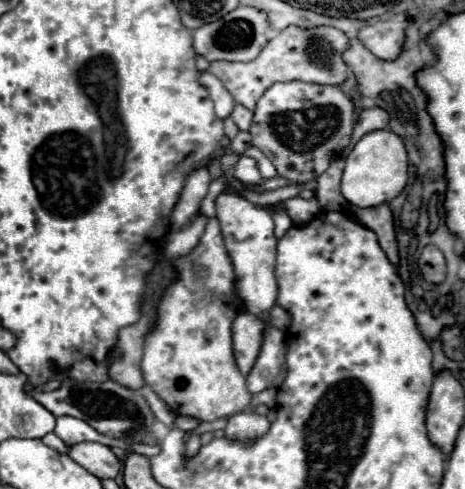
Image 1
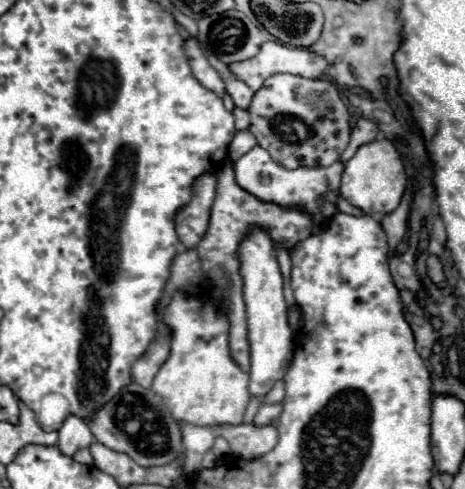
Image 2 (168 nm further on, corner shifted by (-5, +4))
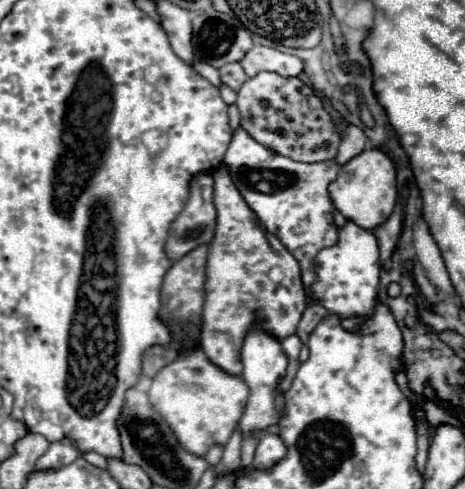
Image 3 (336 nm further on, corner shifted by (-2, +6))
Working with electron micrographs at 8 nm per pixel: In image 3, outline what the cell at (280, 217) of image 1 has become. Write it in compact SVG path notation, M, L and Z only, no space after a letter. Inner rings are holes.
M243 128L233 134L233 140L225 154L225 164L229 166L237 190L241 192L249 208L257 214L267 232L279 236L287 250L299 260L301 278L305 282L305 290L309 292L309 286L315 280L313 258L319 250L337 242L333 202L327 188L337 178L339 164L335 160L317 164L295 162L287 156L279 156L267 150L265 146L255 142Z

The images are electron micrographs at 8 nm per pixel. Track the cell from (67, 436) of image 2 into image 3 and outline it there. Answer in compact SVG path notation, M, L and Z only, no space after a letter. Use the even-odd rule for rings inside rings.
M61 438L59 442L53 442L49 446L49 450L37 460L37 470L45 470L45 468L59 468L65 464L71 464L75 458L79 456L77 446L73 444L71 438Z

